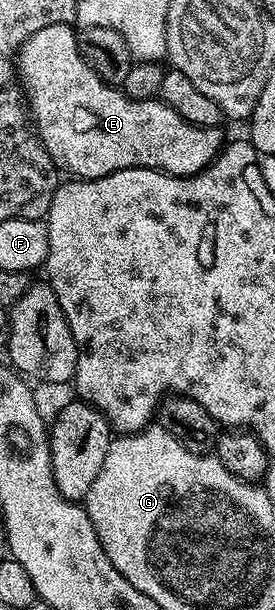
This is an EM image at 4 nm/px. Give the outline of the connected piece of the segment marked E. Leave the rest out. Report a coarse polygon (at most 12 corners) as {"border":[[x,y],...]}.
{"border":[[46,25],[18,52],[61,172],[197,175],[226,143],[159,98],[131,99]]}

